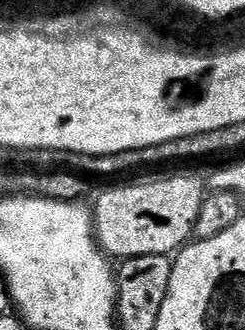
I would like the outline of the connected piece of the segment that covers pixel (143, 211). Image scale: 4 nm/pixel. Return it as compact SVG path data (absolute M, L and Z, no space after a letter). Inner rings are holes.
M163 177L160 181L107 189L93 205L97 240L112 258L174 254L192 240L204 198L203 185L195 177Z

